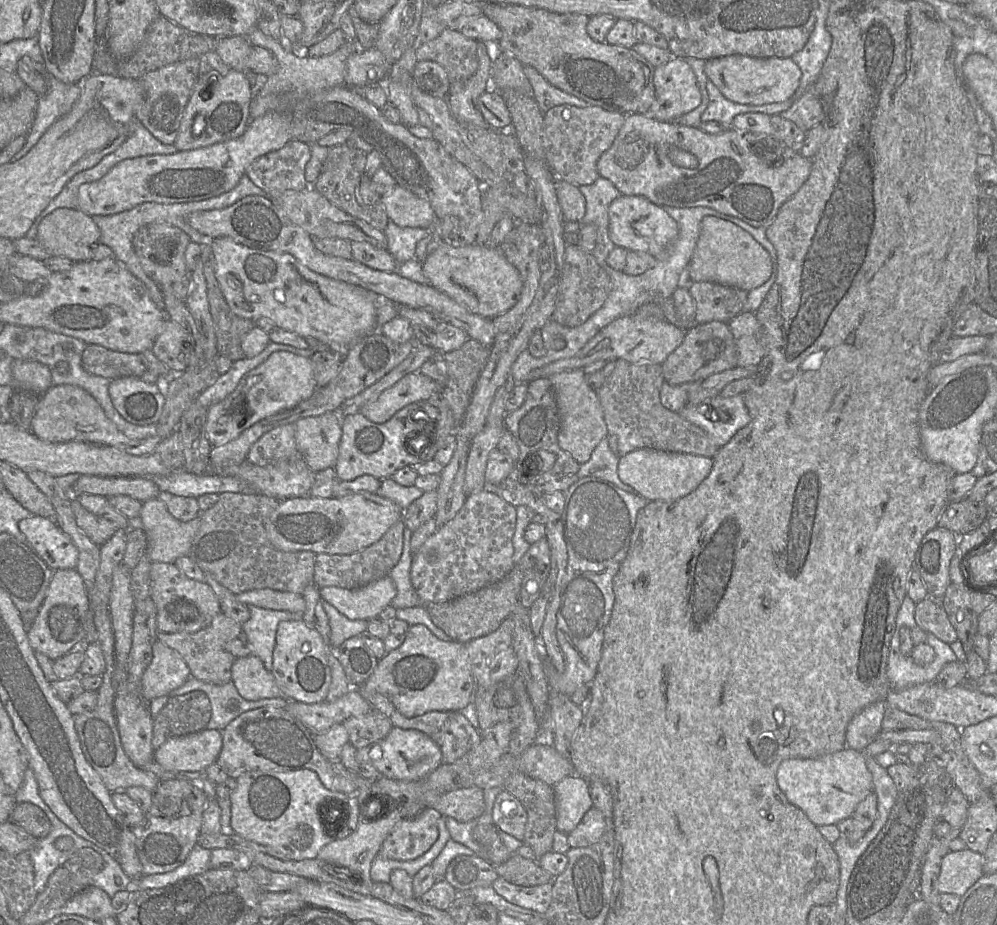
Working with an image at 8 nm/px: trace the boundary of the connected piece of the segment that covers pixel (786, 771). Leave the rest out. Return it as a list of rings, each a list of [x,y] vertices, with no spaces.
[[[876,739],[863,751],[844,748],[837,752],[811,759],[788,759],[780,763],[776,780],[788,801],[802,810],[817,827],[834,825],[853,815],[858,805],[873,791],[872,775],[867,768],[866,758],[894,748],[890,742]]]

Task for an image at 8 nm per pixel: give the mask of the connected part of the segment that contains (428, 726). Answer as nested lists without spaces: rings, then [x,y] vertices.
[[[363,685],[357,688],[374,710],[379,711],[389,718],[393,727],[419,730],[436,742],[441,749],[442,761],[444,763],[454,763],[458,761],[477,746],[481,739],[480,731],[474,728],[460,711],[431,711],[421,716],[408,718],[400,714],[386,696],[380,693],[368,693],[364,690]]]

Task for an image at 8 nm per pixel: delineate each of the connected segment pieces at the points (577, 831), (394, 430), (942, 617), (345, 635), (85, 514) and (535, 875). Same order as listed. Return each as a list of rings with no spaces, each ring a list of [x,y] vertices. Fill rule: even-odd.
[[[592,806],[576,828],[567,834],[568,843],[572,848],[588,847],[601,839],[606,828],[606,818],[601,811]]]
[[[413,404],[402,408],[383,424],[373,423],[360,412],[345,415],[342,419],[339,455],[333,467],[338,477],[341,481],[351,481],[362,475],[371,475],[383,480],[406,466],[426,462],[422,459],[426,454],[421,452],[421,447],[425,445],[418,445],[418,453],[416,450],[409,452],[407,445],[413,443],[413,440],[419,444],[418,437],[424,433],[424,427],[433,423],[433,420],[429,420],[429,413],[425,408]],[[413,435],[417,435],[417,438],[409,439]]]
[[[927,597],[918,602],[915,608],[917,626],[926,633],[932,633],[947,644],[958,640],[957,632],[951,624],[948,615],[941,603]]]
[[[321,598],[321,603],[329,619],[331,628],[329,642],[332,648],[337,648],[345,640],[367,630],[369,620],[350,620],[326,600]]]
[[[76,496],[72,497],[71,509],[78,528],[98,546],[103,545],[119,529],[115,522],[85,509],[76,499]]]
[[[512,853],[500,865],[494,866],[499,877],[519,886],[537,886],[552,882],[554,879],[536,860],[526,859],[516,853]]]

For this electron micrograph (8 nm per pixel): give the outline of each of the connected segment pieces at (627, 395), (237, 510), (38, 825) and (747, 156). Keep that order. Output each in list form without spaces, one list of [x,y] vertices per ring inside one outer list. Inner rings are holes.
[[[618,359],[610,377],[597,390],[608,435],[618,438],[618,455],[621,457],[648,448],[713,458],[720,447],[710,442],[704,430],[662,406],[660,390],[663,382],[661,364],[631,363]]]
[[[223,492],[217,502],[200,513],[200,526],[192,542],[188,556],[204,571],[210,573],[233,594],[254,589],[270,588],[302,595],[304,589],[314,583],[315,553],[311,551],[281,551],[268,540],[265,519],[279,505],[281,500],[258,493]]]
[[[29,802],[16,804],[11,811],[10,821],[37,840],[45,838],[51,831],[51,823],[46,814]]]
[[[629,114],[612,146],[597,162],[600,177],[610,180],[621,195],[642,196],[661,207],[707,207],[736,217],[753,227],[766,228],[775,218],[779,208],[791,198],[808,179],[811,159],[786,146],[775,135],[743,134],[731,128],[709,134],[698,127],[677,122],[663,122],[650,114]],[[671,146],[682,148],[697,157],[695,168],[675,165],[668,157]]]

